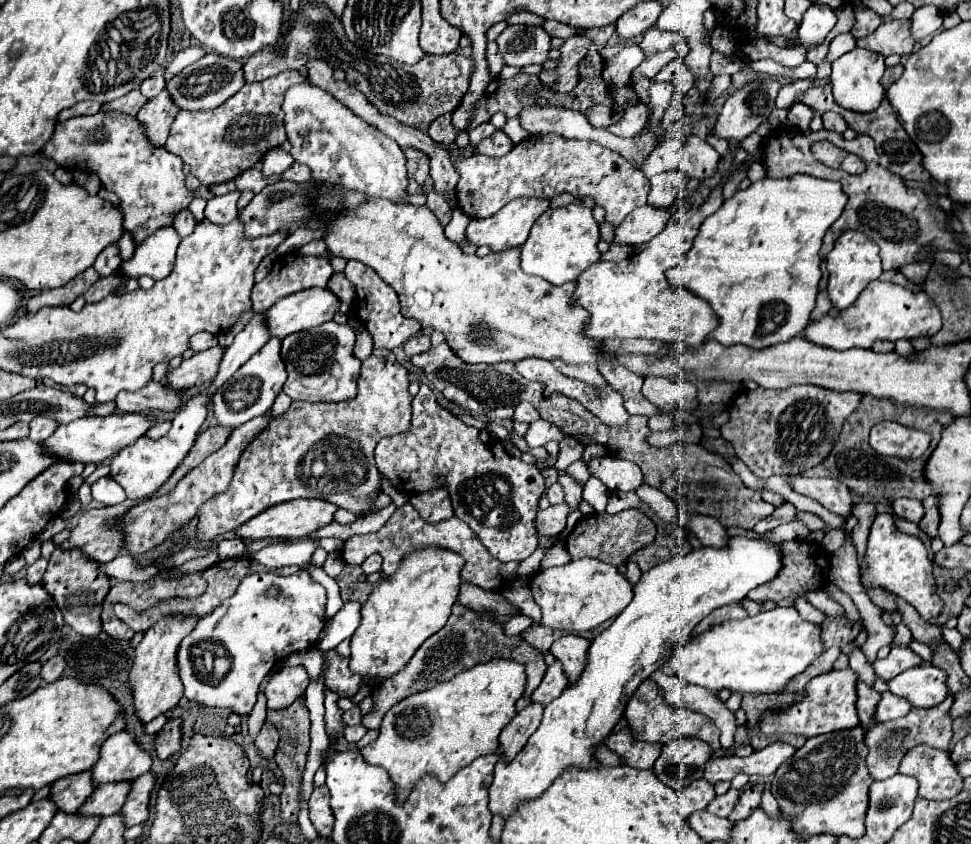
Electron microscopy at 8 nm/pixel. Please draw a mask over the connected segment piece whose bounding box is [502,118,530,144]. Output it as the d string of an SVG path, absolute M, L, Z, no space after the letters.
M508 118L506 126L504 126L502 130L512 138L512 142L514 142L514 144L518 144L518 142L522 142L522 140L530 138L530 134L526 134L526 130L522 130L522 124L518 122L518 118Z

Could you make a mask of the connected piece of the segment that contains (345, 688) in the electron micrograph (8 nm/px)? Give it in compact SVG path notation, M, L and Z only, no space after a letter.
M336 650L328 654L328 670L326 670L326 688L338 692L340 696L354 696L358 684L362 682L358 674L352 674L348 668L348 658L340 658Z

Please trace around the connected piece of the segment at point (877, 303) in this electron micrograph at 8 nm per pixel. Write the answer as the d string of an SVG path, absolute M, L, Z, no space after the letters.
M870 282L858 300L840 312L838 318L826 316L818 322L810 322L806 326L806 338L818 346L828 346L836 350L846 350L852 346L858 348L870 348L874 340L900 340L900 338L916 338L916 336L932 336L940 330L940 310L936 304L920 290L912 292L904 286L892 284L892 282Z

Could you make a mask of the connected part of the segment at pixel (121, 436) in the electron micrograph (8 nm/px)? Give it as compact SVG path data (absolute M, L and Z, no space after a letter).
M112 414L112 416L86 416L70 424L60 424L50 438L42 442L42 448L50 458L58 462L82 462L82 464L100 464L106 458L112 458L118 450L130 446L152 426L152 420L144 414Z

